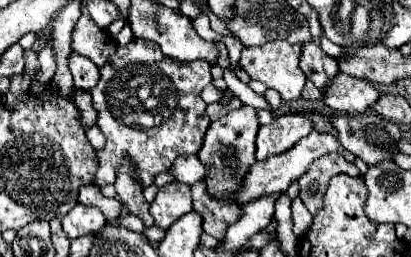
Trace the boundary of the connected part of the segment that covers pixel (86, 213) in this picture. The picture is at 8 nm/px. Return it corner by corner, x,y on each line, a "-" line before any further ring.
76,203
74,209
70,209
62,217
62,227
68,239
76,239
82,235
92,235
98,229
102,229
102,213
94,207
86,207
82,203

